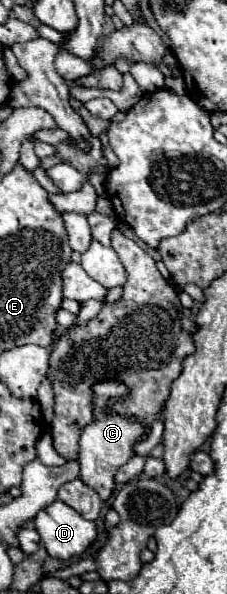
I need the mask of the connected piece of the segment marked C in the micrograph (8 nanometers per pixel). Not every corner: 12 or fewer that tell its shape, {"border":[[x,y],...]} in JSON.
{"border":[[116,379],[92,385],[94,421],[80,433],[80,477],[102,501],[134,457],[144,421],[116,413]]}

